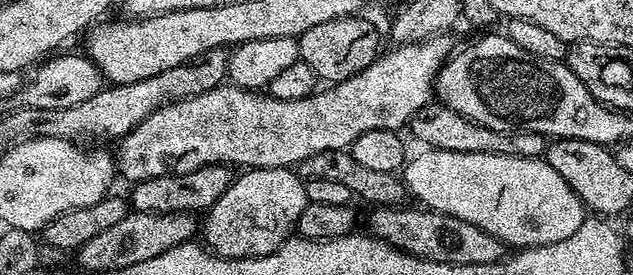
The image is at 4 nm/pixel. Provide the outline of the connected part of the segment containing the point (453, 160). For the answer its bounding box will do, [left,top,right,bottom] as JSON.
[402,149,585,248]

